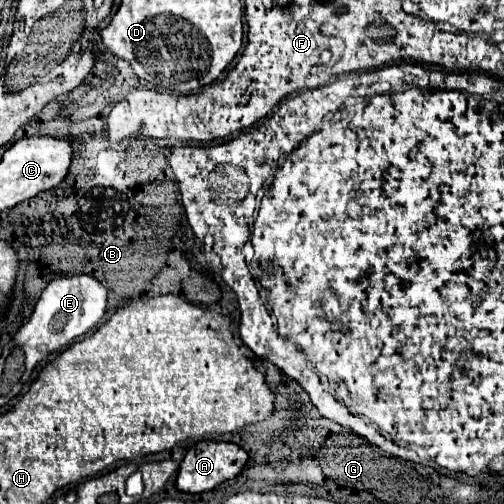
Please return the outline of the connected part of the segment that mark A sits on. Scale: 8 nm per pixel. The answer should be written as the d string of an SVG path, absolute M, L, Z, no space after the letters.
M200 441L188 449L180 463L180 471L176 475L176 489L182 493L204 493L214 489L218 483L236 477L248 461L248 453L242 451L234 443L218 443L218 441Z

